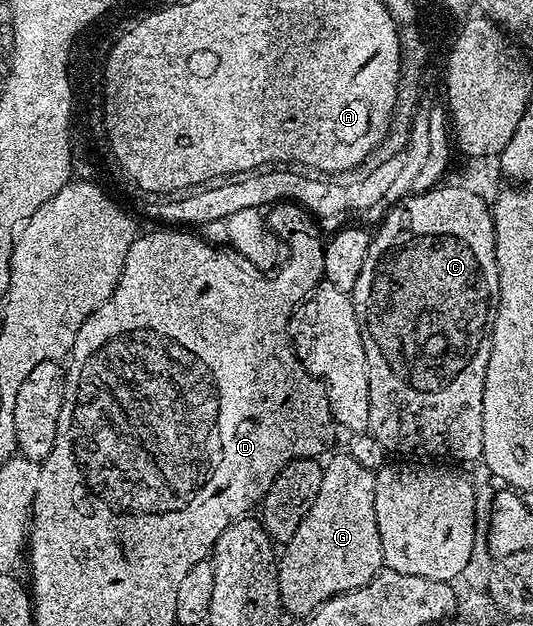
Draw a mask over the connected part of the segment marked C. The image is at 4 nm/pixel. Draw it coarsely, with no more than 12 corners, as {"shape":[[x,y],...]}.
{"shape":[[409,194],[352,292],[371,435],[470,463],[500,301],[494,213]]}

